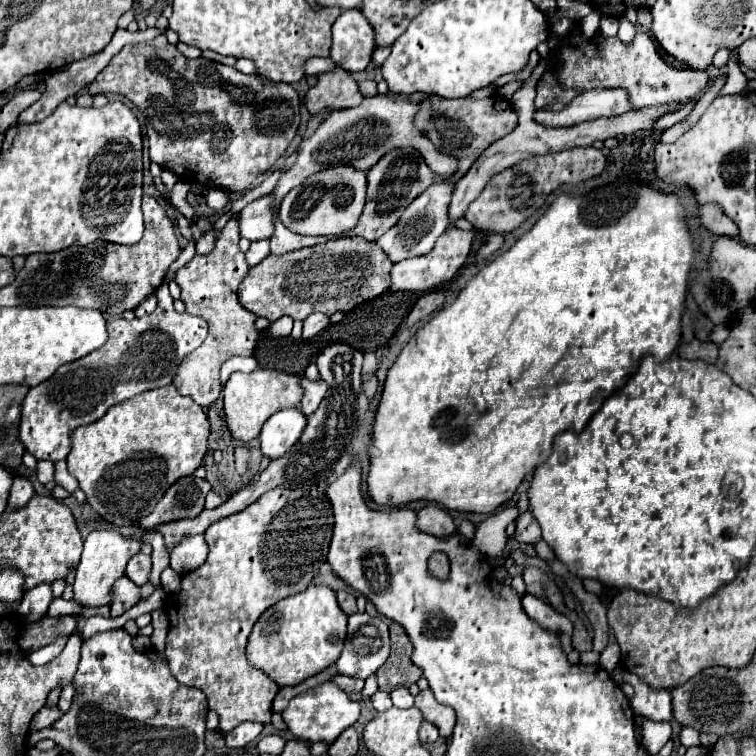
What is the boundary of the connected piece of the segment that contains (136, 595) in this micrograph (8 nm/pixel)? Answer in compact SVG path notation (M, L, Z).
M127 577L119 579L119 583L115 583L115 605L111 605L111 617L123 615L127 609L131 609L139 601L141 601L139 587L131 583Z

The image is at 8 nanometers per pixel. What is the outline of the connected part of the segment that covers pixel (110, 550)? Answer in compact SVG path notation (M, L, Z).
M95 529L93 533L89 533L89 537L85 539L85 547L83 547L83 555L81 555L81 563L77 567L77 575L75 575L75 583L73 583L73 601L79 603L81 607L101 607L101 605L111 605L113 603L113 583L125 575L125 567L127 561L139 553L139 543L123 537L117 531L99 531Z

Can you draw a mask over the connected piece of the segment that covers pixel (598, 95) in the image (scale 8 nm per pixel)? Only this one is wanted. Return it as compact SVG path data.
M591 89L577 95L563 111L537 111L535 121L549 127L571 127L583 121L619 117L627 111L637 111L637 107L629 103L629 97L623 89Z

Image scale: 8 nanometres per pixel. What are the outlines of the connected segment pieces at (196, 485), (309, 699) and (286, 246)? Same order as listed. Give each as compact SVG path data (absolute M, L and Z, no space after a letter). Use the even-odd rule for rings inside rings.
M183 477L173 483L167 493L161 497L157 507L141 519L143 529L151 529L157 523L169 523L175 519L197 517L203 511L205 495L211 491L211 485L205 479Z
M333 681L317 685L289 701L289 707L283 711L283 721L287 723L289 731L303 741L327 741L333 743L347 727L351 727L359 719L359 703L351 701L349 695L337 687Z
M275 223L275 235L271 237L271 253L273 255L283 255L295 249L303 249L303 247L313 247L317 243L325 243L327 237L303 237L303 235L295 235L291 231L287 231L287 227L283 227L283 223Z

